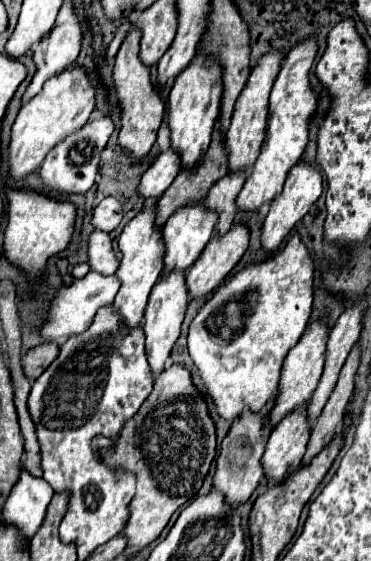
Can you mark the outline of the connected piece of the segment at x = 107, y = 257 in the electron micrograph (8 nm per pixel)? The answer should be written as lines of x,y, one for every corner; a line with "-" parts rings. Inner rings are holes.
93,232
89,238
89,266
101,274
113,274
119,268
119,260
113,250
111,236
107,232

